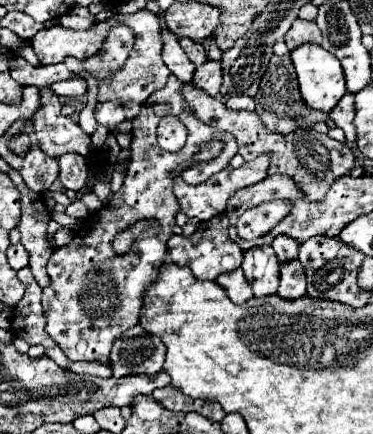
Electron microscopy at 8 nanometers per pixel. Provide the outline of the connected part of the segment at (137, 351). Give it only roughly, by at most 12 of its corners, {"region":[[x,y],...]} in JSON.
{"region":[[133,327],[111,349],[113,377],[157,375],[165,345]]}

